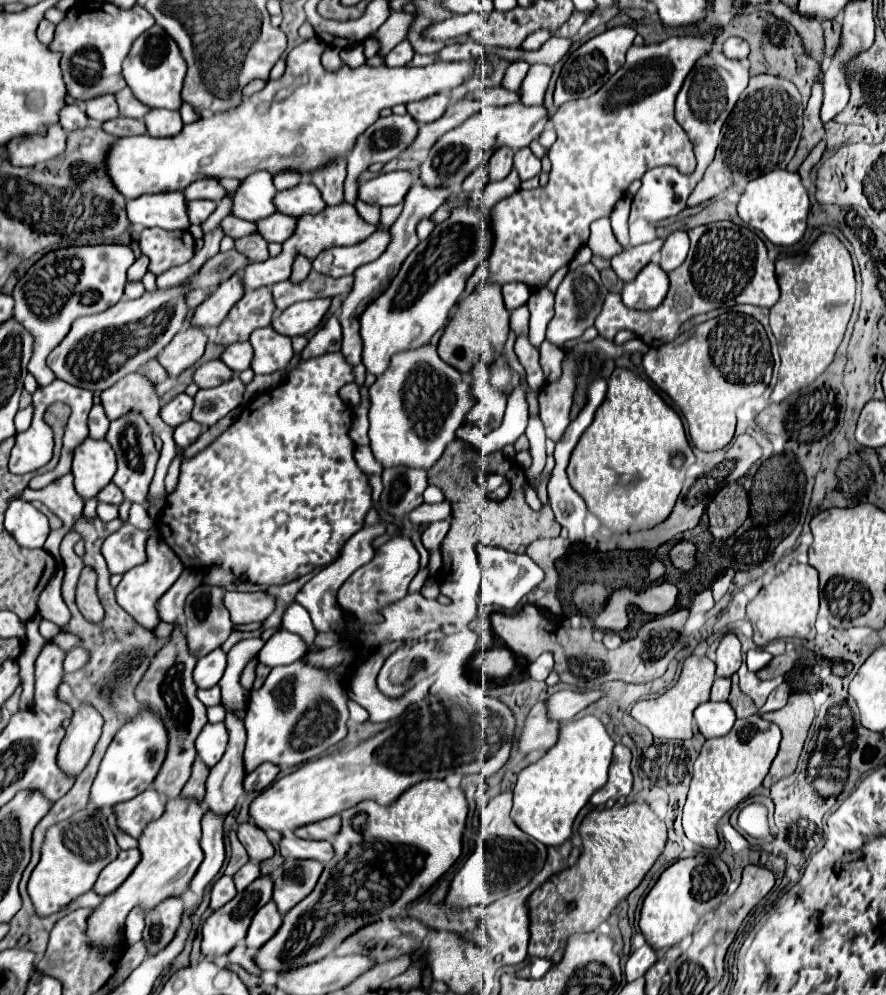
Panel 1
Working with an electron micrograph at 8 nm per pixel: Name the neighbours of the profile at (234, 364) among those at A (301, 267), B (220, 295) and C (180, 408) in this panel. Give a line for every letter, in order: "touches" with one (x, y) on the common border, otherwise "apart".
A: apart
B: apart
C: apart

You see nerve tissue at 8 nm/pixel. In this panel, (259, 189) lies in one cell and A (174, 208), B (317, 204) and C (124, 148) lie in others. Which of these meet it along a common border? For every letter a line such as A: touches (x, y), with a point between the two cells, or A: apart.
A: apart
B: touches (273, 202)
C: touches (258, 170)

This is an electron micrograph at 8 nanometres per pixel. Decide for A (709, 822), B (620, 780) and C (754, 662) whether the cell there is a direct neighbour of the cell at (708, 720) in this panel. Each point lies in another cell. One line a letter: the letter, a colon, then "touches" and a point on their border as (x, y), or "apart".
A: touches (725, 734)
B: apart
C: apart

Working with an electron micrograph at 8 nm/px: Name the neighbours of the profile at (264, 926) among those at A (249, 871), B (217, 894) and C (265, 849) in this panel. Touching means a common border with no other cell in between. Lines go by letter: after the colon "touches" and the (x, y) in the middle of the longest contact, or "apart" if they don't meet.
A: apart
B: apart
C: apart

